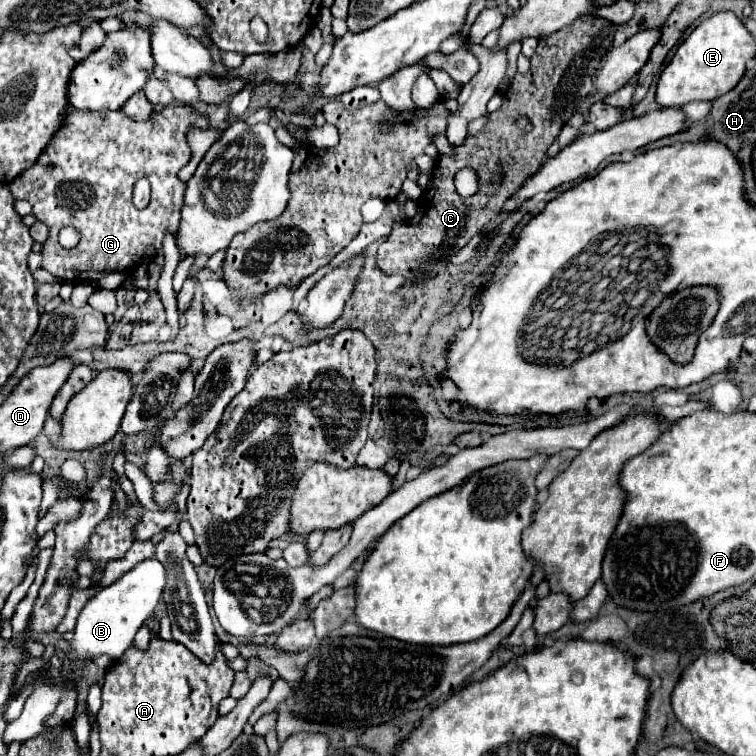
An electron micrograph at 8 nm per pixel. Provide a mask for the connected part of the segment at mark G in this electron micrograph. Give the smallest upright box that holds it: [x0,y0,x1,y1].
[8,105,208,283]

